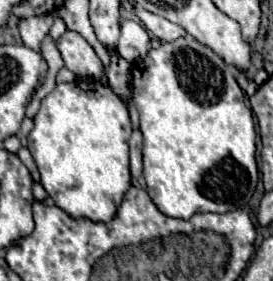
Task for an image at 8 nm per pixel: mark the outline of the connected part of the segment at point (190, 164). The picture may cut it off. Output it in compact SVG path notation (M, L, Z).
M183 36L177 38L173 42L163 42L159 48L153 48L147 52L147 56L143 58L139 70L133 70L133 102L135 108L139 112L141 118L141 132L143 132L143 176L147 182L147 194L151 196L151 200L155 202L155 206L171 216L171 218L191 218L197 212L231 212L233 208L245 208L247 202L251 200L255 186L257 186L257 162L255 162L255 122L253 122L253 114L251 108L246 102L246 96L243 90L239 88L231 68L209 48L199 44L197 40L193 40L191 36Z

